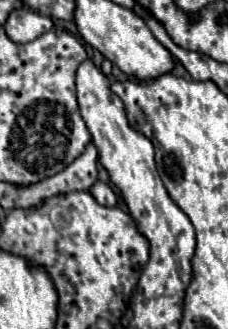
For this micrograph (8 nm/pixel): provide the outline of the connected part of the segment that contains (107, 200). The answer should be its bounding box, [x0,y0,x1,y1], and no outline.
[89,181,117,207]

